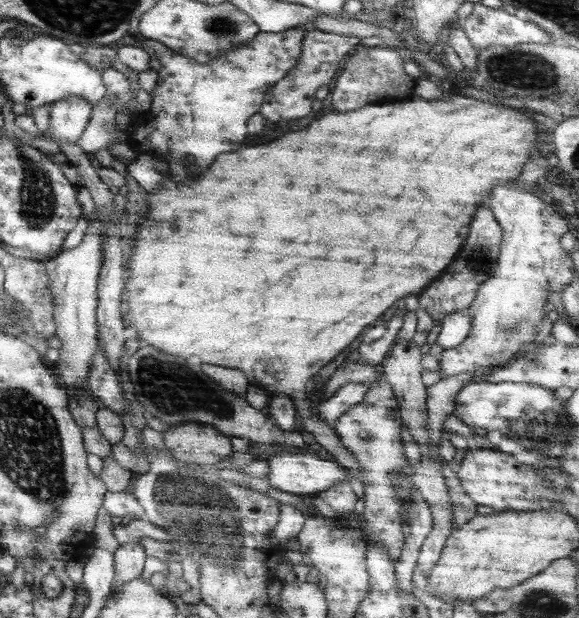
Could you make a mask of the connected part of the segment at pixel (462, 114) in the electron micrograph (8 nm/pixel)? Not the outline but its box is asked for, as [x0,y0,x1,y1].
[125,95,539,479]

